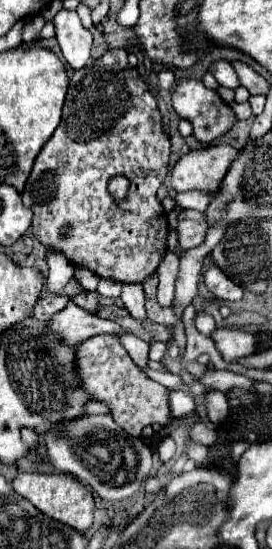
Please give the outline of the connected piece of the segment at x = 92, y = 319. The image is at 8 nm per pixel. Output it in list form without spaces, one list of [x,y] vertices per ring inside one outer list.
[[[69,301],[62,311],[58,311],[52,317],[52,321],[54,321],[52,327],[56,329],[58,335],[62,335],[66,345],[78,345],[78,343],[82,343],[94,335],[102,335],[102,333],[110,333],[110,335],[128,333],[118,323],[114,323],[110,319],[98,319],[96,315],[86,313],[72,301]]]

